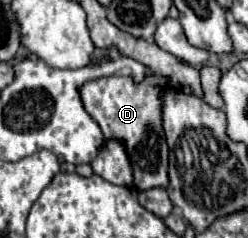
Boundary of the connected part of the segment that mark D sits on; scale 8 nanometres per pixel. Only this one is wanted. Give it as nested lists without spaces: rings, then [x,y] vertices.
[[[147,74],[139,84],[131,76],[109,76],[91,80],[81,88],[81,100],[89,116],[103,130],[105,140],[119,140],[125,146],[133,168],[133,186],[137,190],[149,188],[165,188],[169,182],[167,176],[167,142],[163,136],[163,118],[161,108],[163,100],[159,100],[159,92],[171,86],[169,78],[161,78],[155,74]]]

